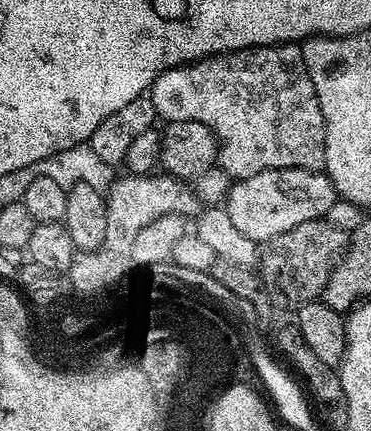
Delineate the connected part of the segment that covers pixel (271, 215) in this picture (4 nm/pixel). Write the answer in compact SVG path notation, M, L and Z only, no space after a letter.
M270 169L236 180L227 193L225 208L234 226L249 239L266 243L301 223L326 218L337 199L326 172L313 169Z

